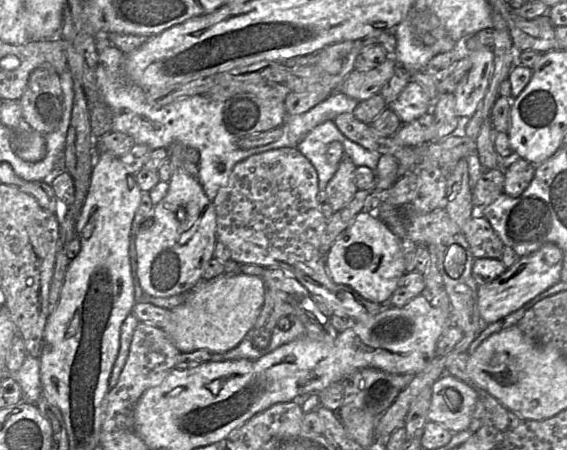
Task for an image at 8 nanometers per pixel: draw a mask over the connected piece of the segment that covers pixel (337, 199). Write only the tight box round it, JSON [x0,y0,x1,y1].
[324,155,358,213]

